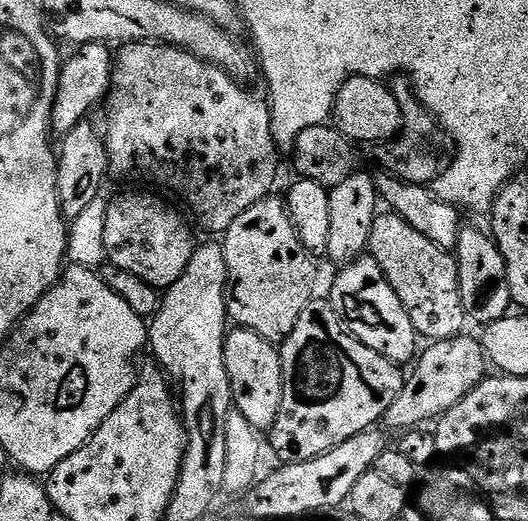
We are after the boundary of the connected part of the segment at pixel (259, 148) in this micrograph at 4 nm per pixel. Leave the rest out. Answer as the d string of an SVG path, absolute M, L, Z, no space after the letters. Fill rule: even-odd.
M130 42L119 47L114 58L112 68L112 82L106 97L108 104L108 131L103 131L104 148L108 152L108 172L114 179L121 178L124 182L149 182L152 186L161 186L164 190L173 190L182 201L188 205L187 213L196 217L195 225L209 230L209 235L220 236L224 231L246 212L254 204L258 204L263 198L273 193L272 185L276 182L276 165L280 158L278 147L272 135L272 112L269 103L263 97L259 98L252 90L247 90L247 85L241 84L237 79L232 78L218 66L211 62L204 62L201 58L195 58L187 50L181 50L179 46L167 44L145 44L143 42Z

